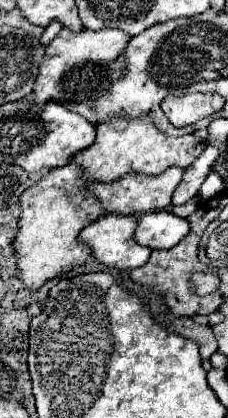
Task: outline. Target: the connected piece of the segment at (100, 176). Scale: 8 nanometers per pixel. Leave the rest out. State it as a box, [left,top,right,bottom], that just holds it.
[74,117,204,181]

